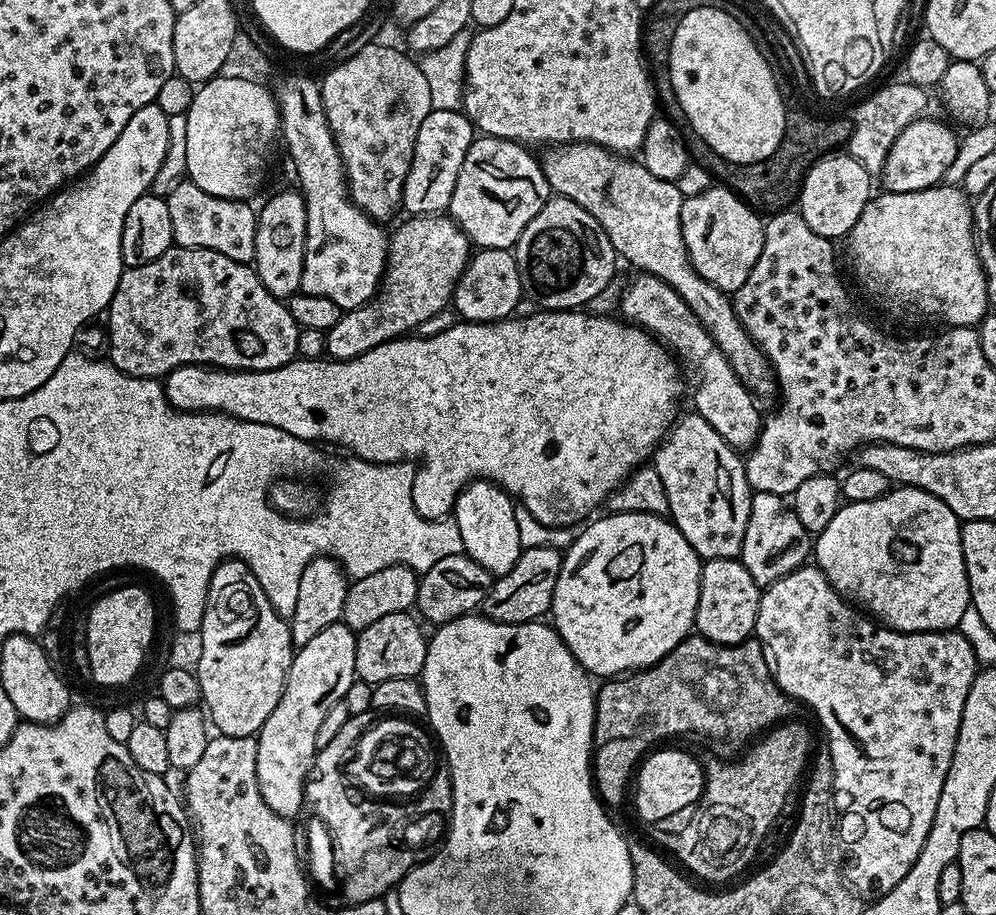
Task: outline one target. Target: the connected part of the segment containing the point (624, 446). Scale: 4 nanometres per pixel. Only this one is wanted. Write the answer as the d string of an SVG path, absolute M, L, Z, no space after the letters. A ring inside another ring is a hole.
M533 310L528 315L516 314L507 320L492 320L488 324L453 322L449 328L433 336L401 336L398 340L382 342L374 346L374 350L366 350L366 354L358 354L358 358L349 360L297 358L286 366L265 372L233 372L226 368L191 364L168 373L163 385L168 401L181 412L224 412L240 420L262 422L266 426L286 430L286 434L297 436L302 442L325 440L328 444L341 444L352 451L353 457L366 460L369 464L420 460L420 468L415 469L416 477L412 483L412 501L418 514L429 522L447 517L455 509L458 494L467 484L473 480L491 480L519 501L538 522L544 523L546 527L560 528L579 525L585 518L591 517L591 512L599 504L601 507L608 497L647 461L644 459L647 456L649 459L660 447L678 419L678 413L681 411L680 399L683 396L685 399L686 396L686 388L684 392L684 384L680 381L680 372L682 373L681 365L674 359L673 353L652 333L645 332L635 324L629 324L611 315L592 315L587 310Z

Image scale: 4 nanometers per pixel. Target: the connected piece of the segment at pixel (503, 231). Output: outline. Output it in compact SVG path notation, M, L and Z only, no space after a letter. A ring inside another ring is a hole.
M483 134L477 135L470 150L466 150L447 211L477 249L511 249L522 230L526 230L538 210L550 199L541 161L528 152L531 151L515 140Z

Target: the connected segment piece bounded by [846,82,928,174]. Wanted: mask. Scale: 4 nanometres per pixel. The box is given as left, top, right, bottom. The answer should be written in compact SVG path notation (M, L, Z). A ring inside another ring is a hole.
M901 82L888 84L880 88L869 100L864 100L856 108L856 116L852 120L852 137L846 145L847 151L870 174L878 174L884 169L886 154L890 146L894 146L894 138L910 122L919 120L925 115L928 104L925 89L916 84Z

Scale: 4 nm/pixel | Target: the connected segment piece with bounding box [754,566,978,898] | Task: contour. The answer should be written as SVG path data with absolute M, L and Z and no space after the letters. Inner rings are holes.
M815 566L795 568L793 572L778 578L761 591L754 636L764 645L772 666L772 674L776 678L776 685L803 707L805 704L806 707L812 708L813 714L820 719L821 726L828 731L826 750L832 755L834 766L834 786L836 787L834 804L837 809L844 808L844 813L841 816L839 813L838 816L838 840L839 843L840 840L844 843L849 856L848 869L845 867L842 875L861 897L879 897L894 886L898 886L902 878L906 878L910 866L922 850L922 842L926 842L926 834L930 834L930 826L934 822L934 810L938 810L938 798L942 794L942 782L946 782L946 774L954 758L954 746L962 722L962 706L966 706L966 694L970 694L970 686L978 671L978 661L974 650L959 630L893 632L892 629L881 626L875 619L857 610L845 597L836 592L834 586L830 586L826 574L822 574L822 570Z

